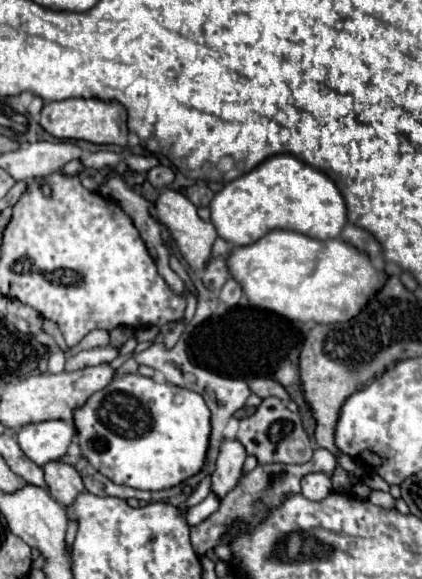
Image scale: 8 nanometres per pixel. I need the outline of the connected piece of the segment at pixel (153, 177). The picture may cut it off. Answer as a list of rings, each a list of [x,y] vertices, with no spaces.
[[[153,167],[149,173],[147,173],[147,181],[155,187],[155,189],[161,189],[161,187],[167,187],[171,181],[173,181],[173,171],[169,167]]]

